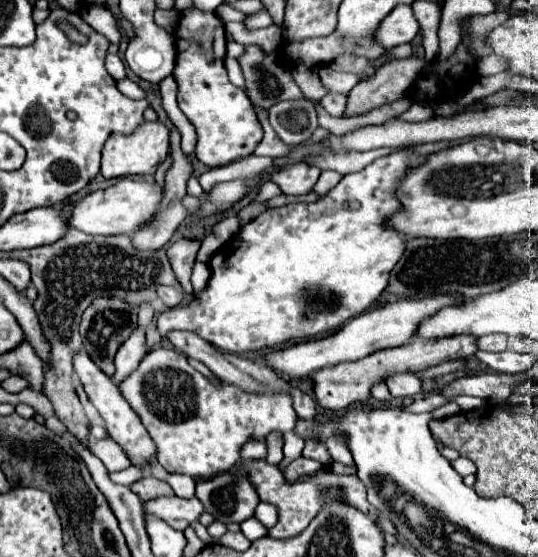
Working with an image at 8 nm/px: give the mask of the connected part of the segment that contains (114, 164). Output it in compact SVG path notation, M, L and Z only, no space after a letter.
M143 122L131 134L113 134L109 136L103 158L101 158L101 174L105 178L119 178L129 174L155 174L159 164L165 162L169 154L169 130L161 122Z

